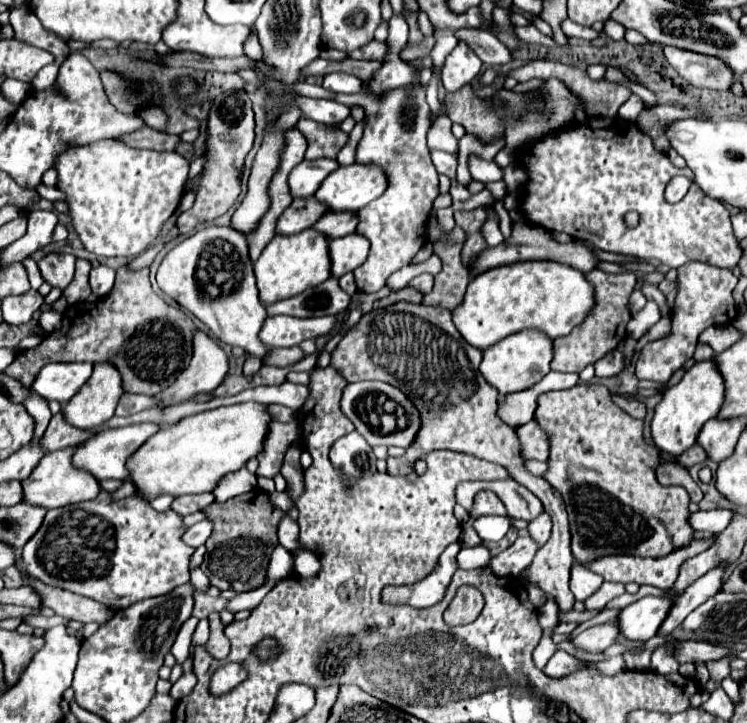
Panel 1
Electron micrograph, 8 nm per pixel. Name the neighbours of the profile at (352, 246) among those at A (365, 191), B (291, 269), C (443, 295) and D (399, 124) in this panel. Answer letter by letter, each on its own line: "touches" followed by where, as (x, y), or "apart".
A: apart
B: touches (329, 258)
C: apart
D: touches (368, 250)

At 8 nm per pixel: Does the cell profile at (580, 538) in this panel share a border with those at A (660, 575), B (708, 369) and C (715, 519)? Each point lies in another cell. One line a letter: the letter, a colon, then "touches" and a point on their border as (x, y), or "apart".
A: touches (636, 555)
B: touches (657, 448)
C: touches (689, 523)

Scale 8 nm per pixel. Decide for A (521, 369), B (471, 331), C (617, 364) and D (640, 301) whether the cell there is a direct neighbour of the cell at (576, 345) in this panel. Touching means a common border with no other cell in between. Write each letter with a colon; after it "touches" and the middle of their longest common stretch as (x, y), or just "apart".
A: touches (552, 355)
B: touches (587, 313)
C: touches (605, 355)
D: touches (628, 302)

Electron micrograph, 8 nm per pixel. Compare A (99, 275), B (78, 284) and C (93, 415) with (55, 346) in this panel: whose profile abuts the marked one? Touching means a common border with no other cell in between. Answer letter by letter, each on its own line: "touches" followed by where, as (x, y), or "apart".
A: touches (114, 280)
B: touches (78, 302)
C: touches (115, 368)

